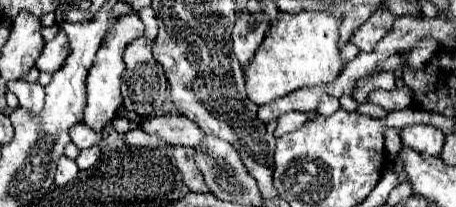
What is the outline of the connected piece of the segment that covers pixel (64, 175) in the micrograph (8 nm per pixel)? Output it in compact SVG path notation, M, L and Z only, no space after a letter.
M60 156L58 166L56 166L56 186L64 186L64 184L72 182L76 178L76 174L78 174L76 162L66 156Z

